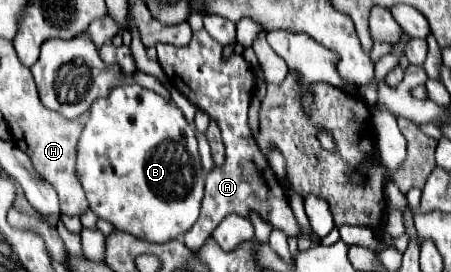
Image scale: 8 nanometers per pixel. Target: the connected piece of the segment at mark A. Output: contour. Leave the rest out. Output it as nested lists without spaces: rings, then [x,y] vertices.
[[[201,29],[193,33],[193,39],[187,47],[173,47],[173,45],[157,45],[157,61],[163,67],[165,75],[175,81],[175,87],[201,111],[211,115],[219,123],[221,137],[225,143],[225,163],[221,167],[215,167],[209,171],[205,179],[205,197],[201,205],[201,215],[193,229],[185,233],[185,247],[189,251],[199,251],[203,247],[205,239],[213,229],[221,223],[225,215],[237,213],[243,217],[257,215],[261,217],[271,229],[283,231],[287,237],[299,239],[301,225],[297,223],[293,209],[289,207],[289,199],[271,171],[267,157],[257,147],[255,137],[251,135],[251,129],[247,125],[247,107],[251,101],[251,95],[255,93],[255,77],[251,67],[241,55],[231,55],[229,59],[223,59],[223,47],[211,39],[211,35]]]

